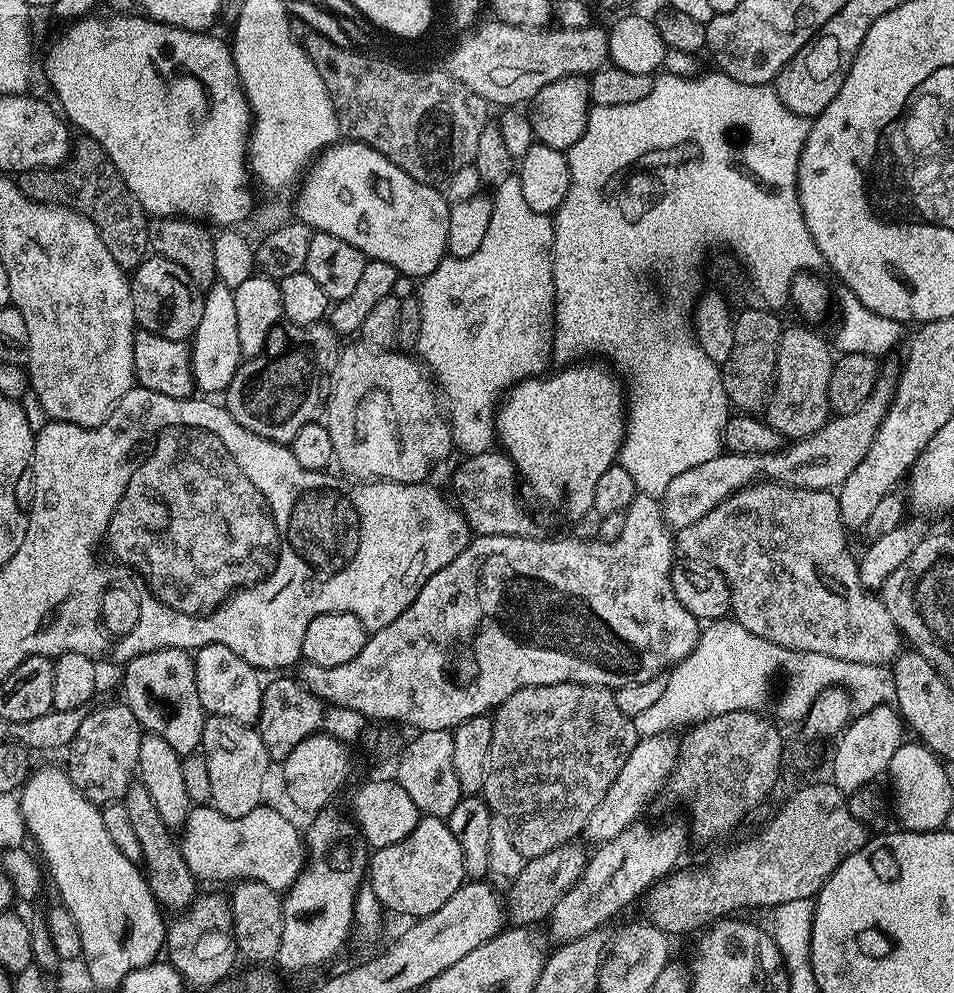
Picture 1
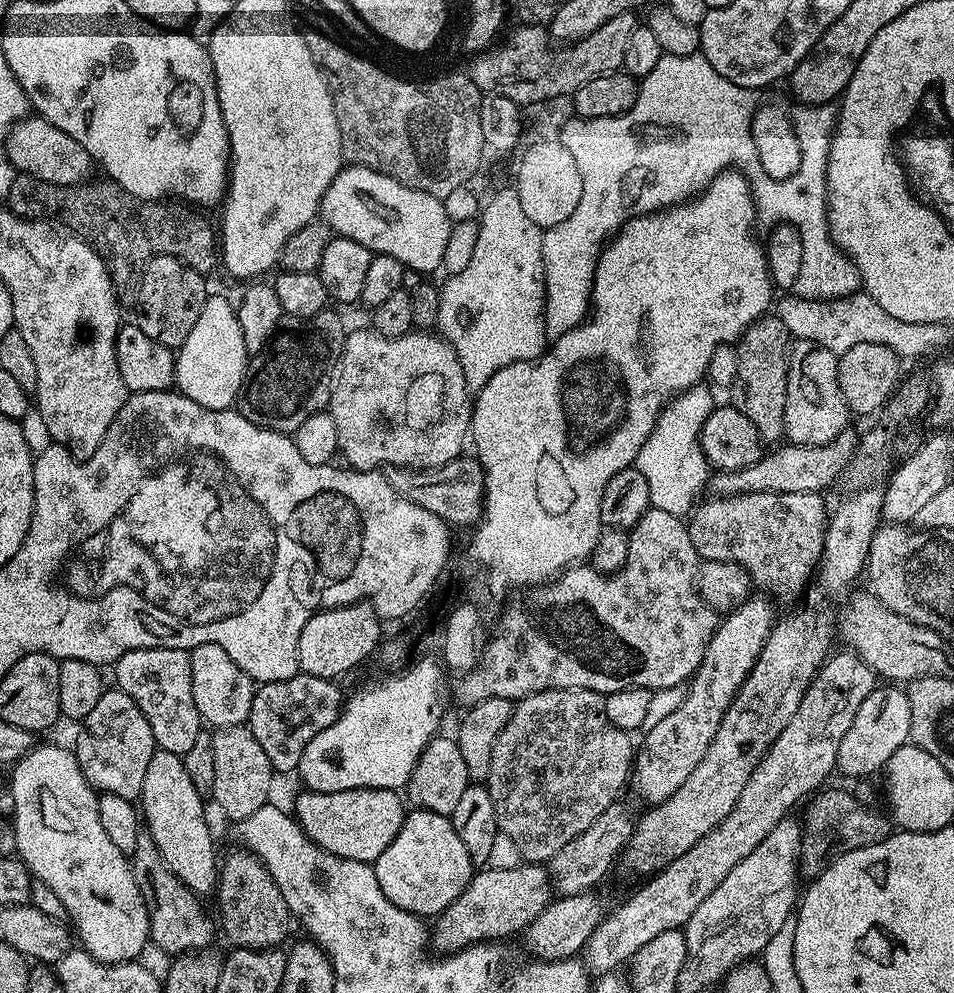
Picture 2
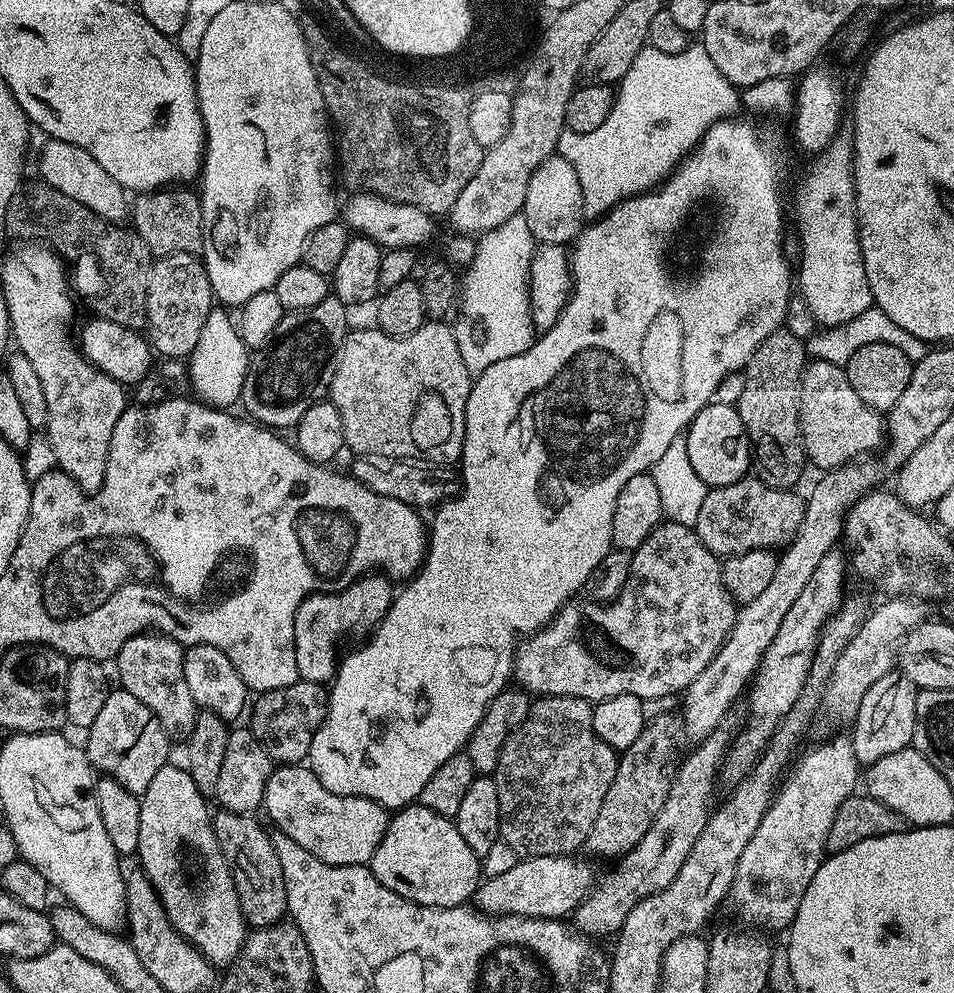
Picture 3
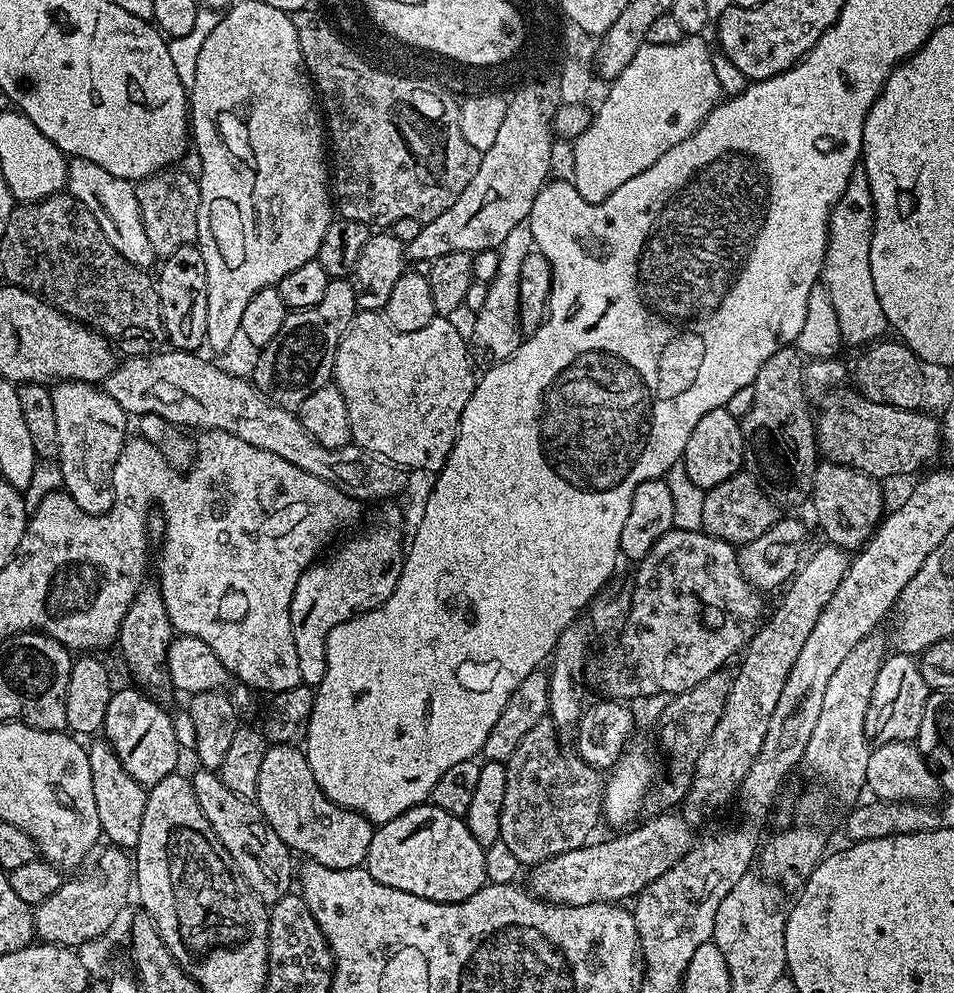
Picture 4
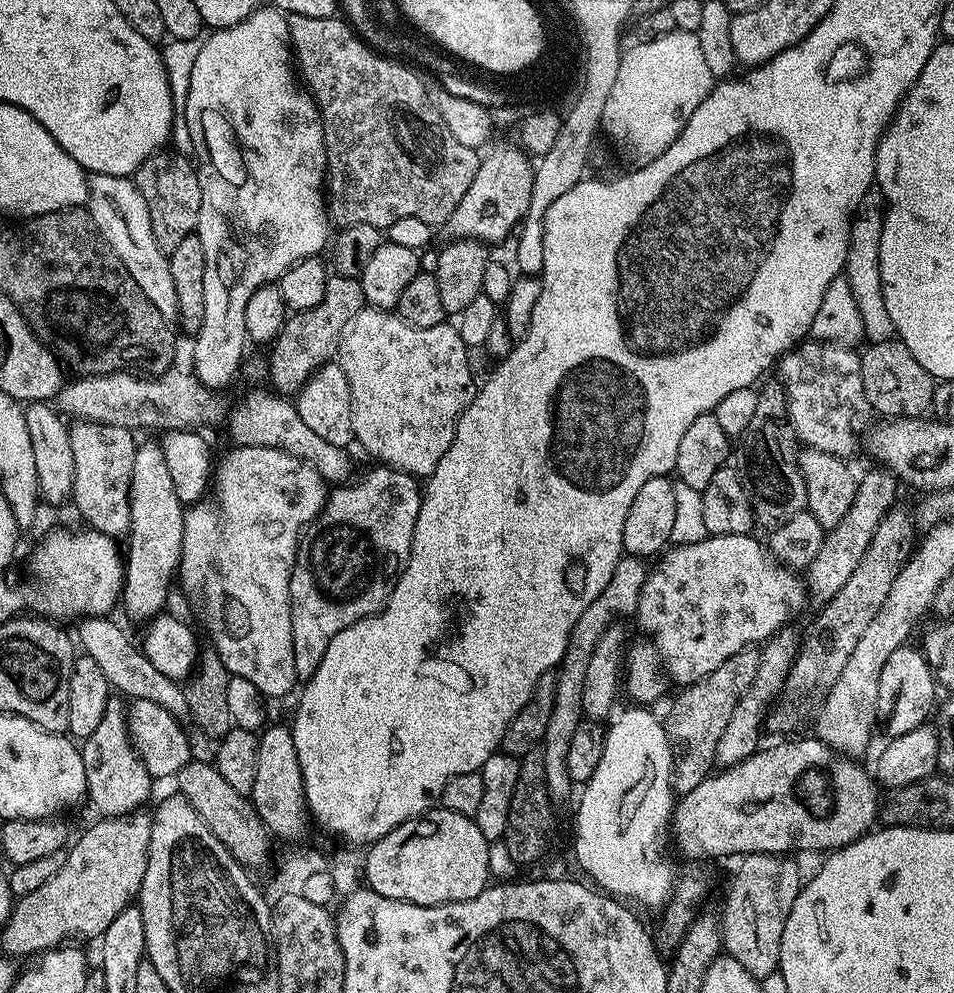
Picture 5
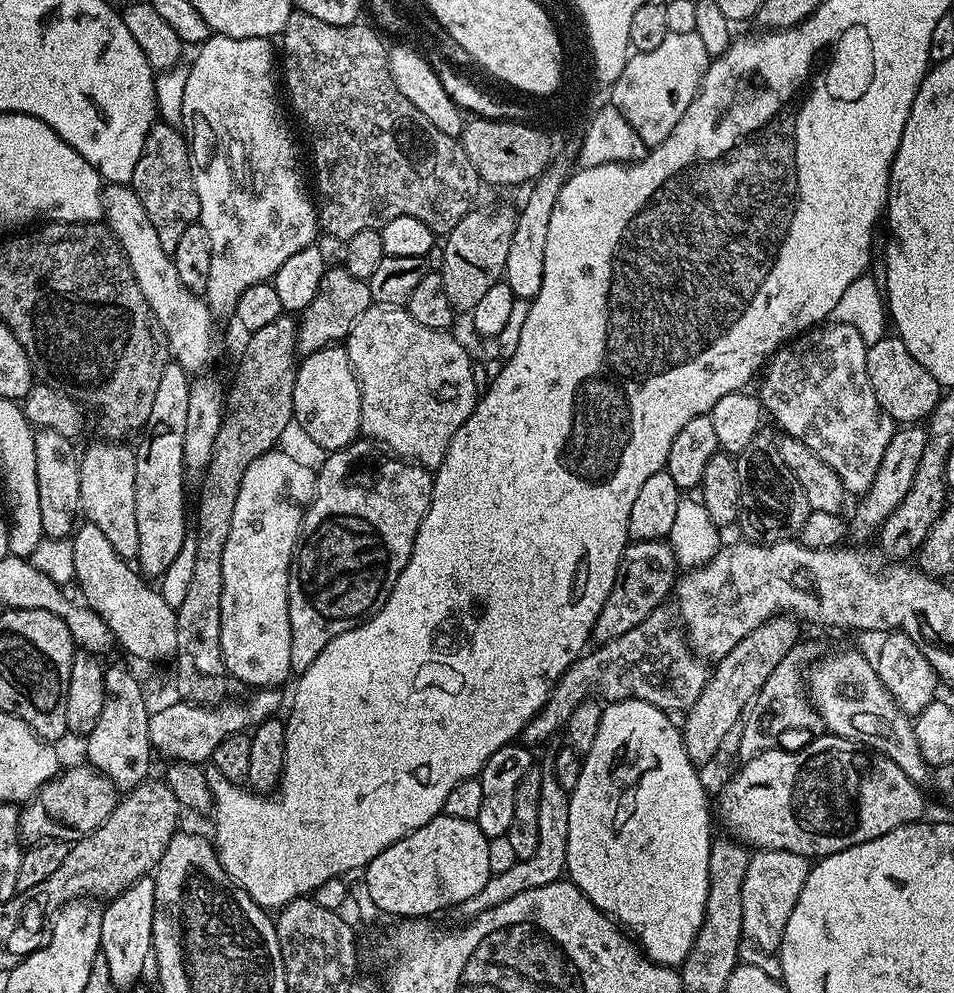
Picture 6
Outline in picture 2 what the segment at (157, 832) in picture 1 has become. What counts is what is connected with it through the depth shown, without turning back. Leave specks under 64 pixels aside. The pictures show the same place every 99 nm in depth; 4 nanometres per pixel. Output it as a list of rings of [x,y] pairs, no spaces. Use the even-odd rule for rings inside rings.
[[[146,830],[138,834],[138,842],[130,854],[132,873],[138,882],[138,890],[146,902],[151,943],[171,954],[192,954],[204,950],[212,940],[212,924],[200,905],[201,897],[191,892],[170,870],[154,844],[154,838]]]

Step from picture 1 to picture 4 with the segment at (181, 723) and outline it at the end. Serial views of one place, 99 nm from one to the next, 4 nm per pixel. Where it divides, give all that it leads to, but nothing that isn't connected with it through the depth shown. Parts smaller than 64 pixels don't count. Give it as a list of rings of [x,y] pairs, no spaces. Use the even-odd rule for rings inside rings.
[[[152,586],[141,587],[137,592],[136,597],[132,600],[132,605],[126,610],[126,614],[122,618],[122,626],[120,627],[120,635],[118,637],[118,649],[124,655],[124,664],[128,667],[128,672],[137,680],[135,683],[139,685],[141,689],[152,690],[148,688],[168,688],[168,648],[172,645],[174,639],[174,622],[166,614],[166,606],[164,605],[164,599],[160,593],[159,587]]]

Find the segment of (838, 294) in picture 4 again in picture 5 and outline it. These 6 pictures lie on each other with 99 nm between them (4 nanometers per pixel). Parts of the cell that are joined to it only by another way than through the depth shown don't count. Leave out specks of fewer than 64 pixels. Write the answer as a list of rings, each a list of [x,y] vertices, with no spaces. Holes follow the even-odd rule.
[[[869,194],[864,197],[863,205],[852,225],[852,241],[848,247],[846,275],[864,320],[864,331],[867,339],[873,344],[893,339],[894,333],[890,314],[886,314],[886,306],[882,298],[882,282],[880,281],[880,239],[884,225],[884,212],[881,205],[876,205],[877,197]]]

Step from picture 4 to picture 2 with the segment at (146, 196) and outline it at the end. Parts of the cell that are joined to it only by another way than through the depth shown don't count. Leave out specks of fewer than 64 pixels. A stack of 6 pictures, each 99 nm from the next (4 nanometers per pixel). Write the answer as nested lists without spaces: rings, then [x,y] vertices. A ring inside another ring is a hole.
[[[149,200],[138,208],[140,225],[144,227],[153,253],[178,258],[194,271],[209,274],[218,268],[218,232],[213,221],[211,224],[200,212],[203,211],[187,203],[168,200]]]

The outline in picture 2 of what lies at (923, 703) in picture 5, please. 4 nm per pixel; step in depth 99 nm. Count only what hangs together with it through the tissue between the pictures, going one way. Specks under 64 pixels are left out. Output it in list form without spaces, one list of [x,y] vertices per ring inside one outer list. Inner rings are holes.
[[[877,686],[868,695],[866,702],[858,706],[858,714],[854,714],[854,722],[850,722],[850,730],[846,730],[842,746],[838,746],[836,768],[844,771],[848,778],[875,777],[875,772],[877,775],[888,765],[890,758],[894,758],[894,750],[909,743],[911,735],[907,691],[900,686]]]

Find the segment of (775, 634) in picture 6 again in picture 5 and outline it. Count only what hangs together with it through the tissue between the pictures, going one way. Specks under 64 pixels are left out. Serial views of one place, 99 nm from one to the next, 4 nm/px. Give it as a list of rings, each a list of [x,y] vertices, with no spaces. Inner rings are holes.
[[[755,647],[743,648],[734,658],[726,658],[718,670],[706,674],[695,684],[687,685],[666,712],[666,727],[674,745],[674,788],[683,794],[694,790],[713,775],[718,761],[716,751],[722,733],[730,723],[730,716],[738,702],[748,693],[754,678],[758,678],[762,656]]]

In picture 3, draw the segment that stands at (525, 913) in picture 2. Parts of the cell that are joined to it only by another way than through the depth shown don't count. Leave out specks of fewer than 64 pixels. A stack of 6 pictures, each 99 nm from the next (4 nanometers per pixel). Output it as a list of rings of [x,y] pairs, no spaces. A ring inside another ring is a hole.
[[[569,854],[517,859],[514,870],[506,870],[506,874],[481,883],[474,897],[475,907],[489,916],[533,916],[543,920],[571,917],[594,887],[591,866],[576,858]]]

